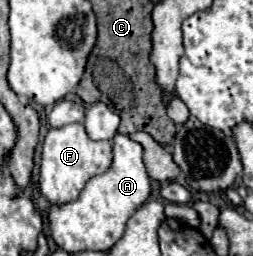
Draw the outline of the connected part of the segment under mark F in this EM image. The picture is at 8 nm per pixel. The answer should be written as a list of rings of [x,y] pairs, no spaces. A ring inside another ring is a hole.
[[[67,124],[63,128],[49,130],[43,142],[39,190],[53,206],[69,204],[69,200],[77,200],[87,180],[101,172],[107,172],[111,162],[113,162],[113,144],[107,140],[95,142],[87,138],[83,124]]]

